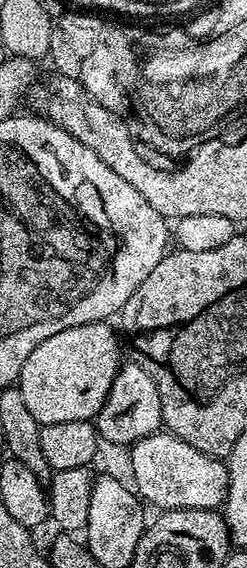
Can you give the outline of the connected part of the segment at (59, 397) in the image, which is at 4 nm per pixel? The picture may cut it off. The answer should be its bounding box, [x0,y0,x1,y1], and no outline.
[18,321,122,426]

